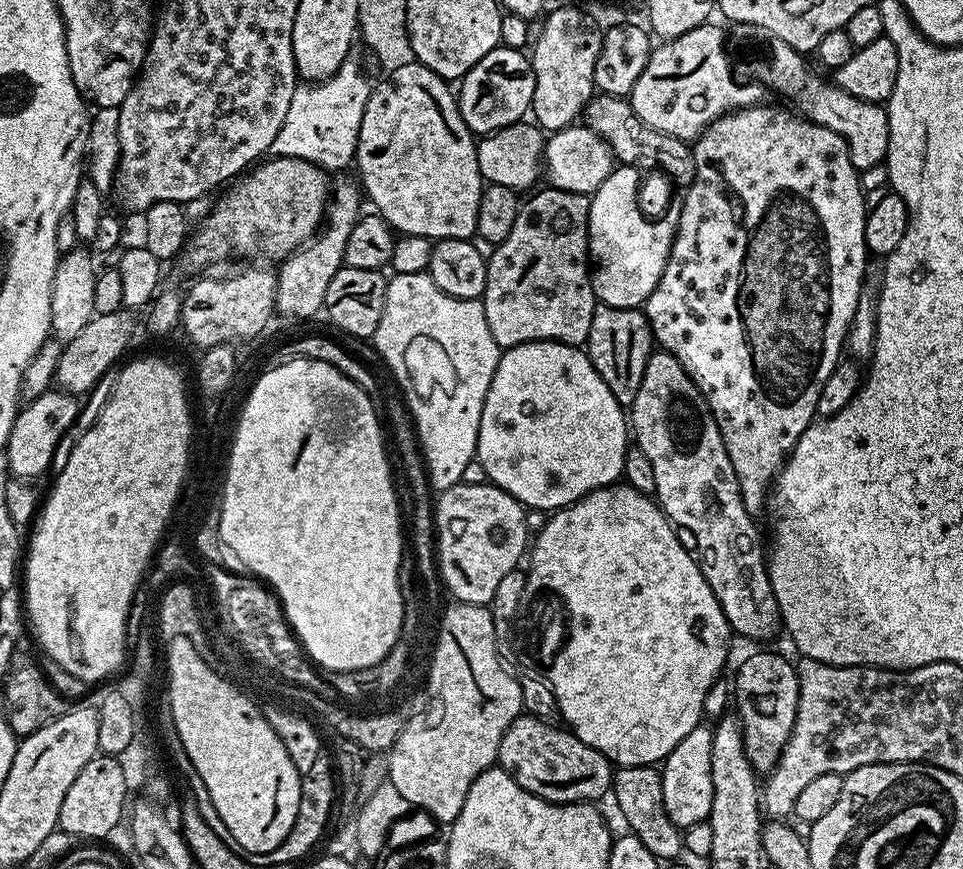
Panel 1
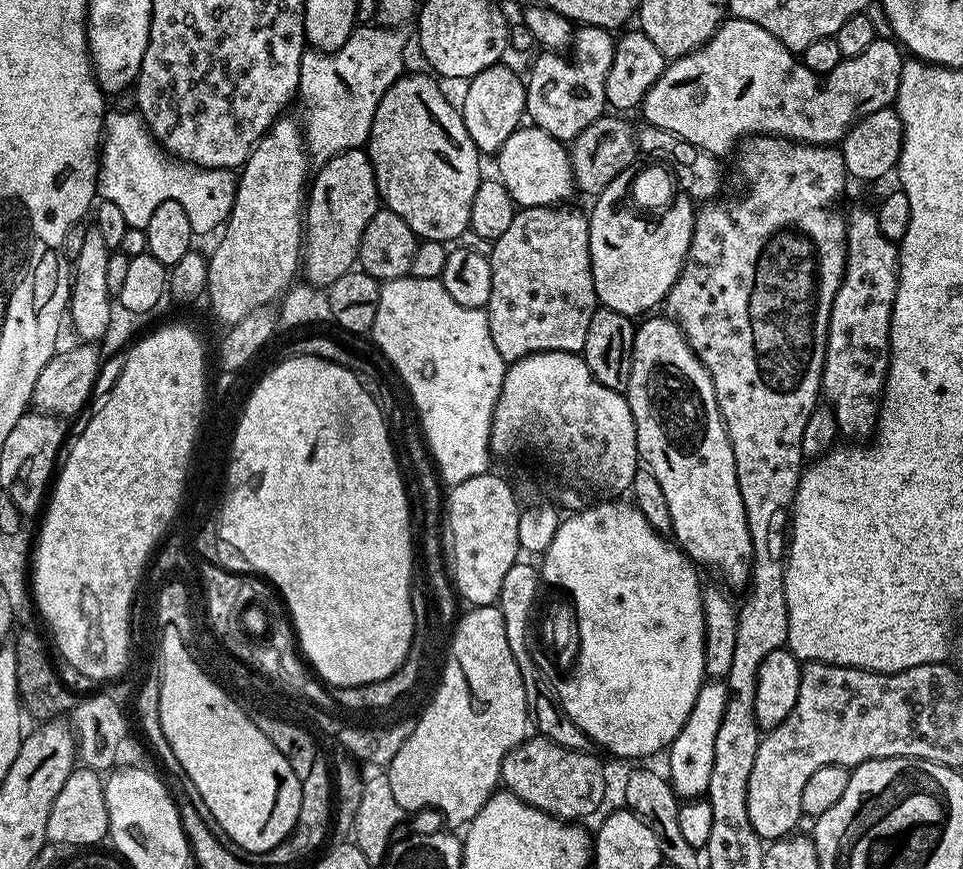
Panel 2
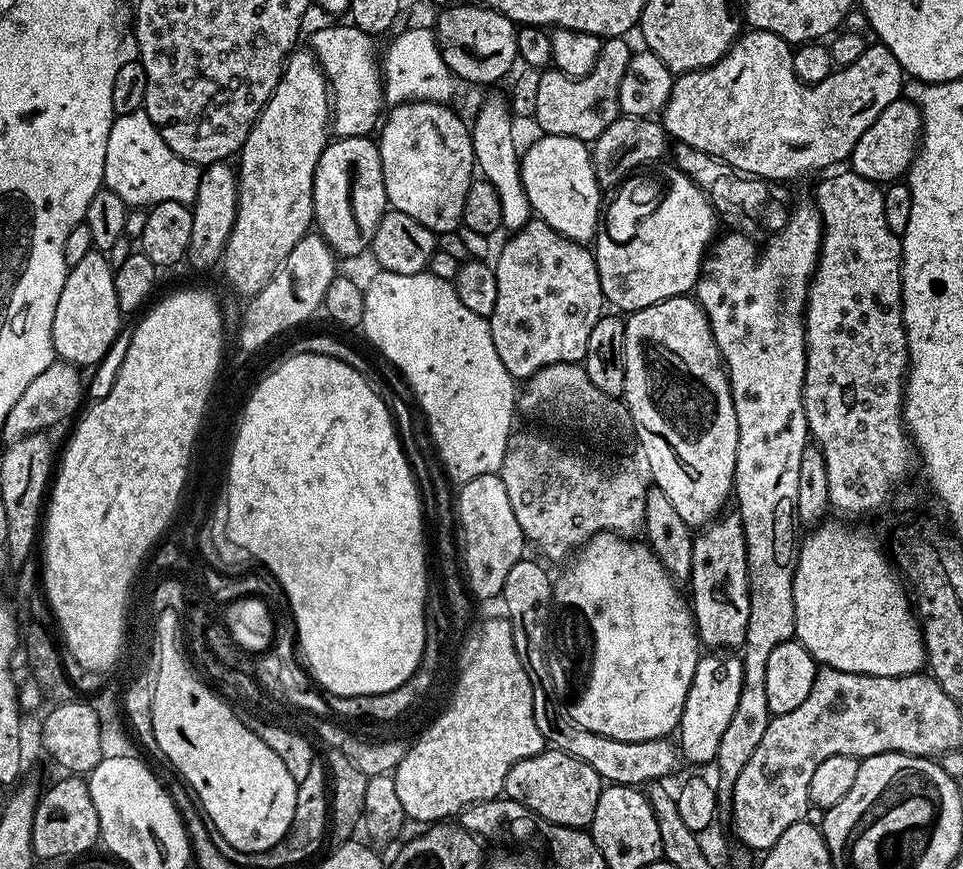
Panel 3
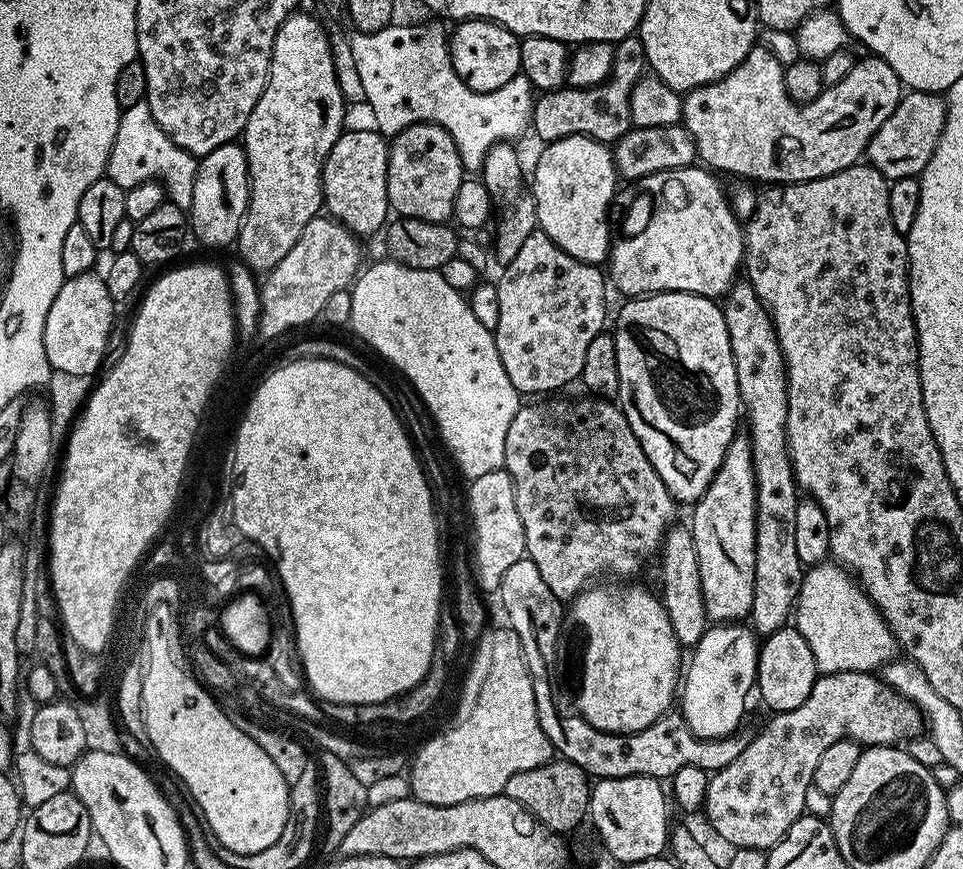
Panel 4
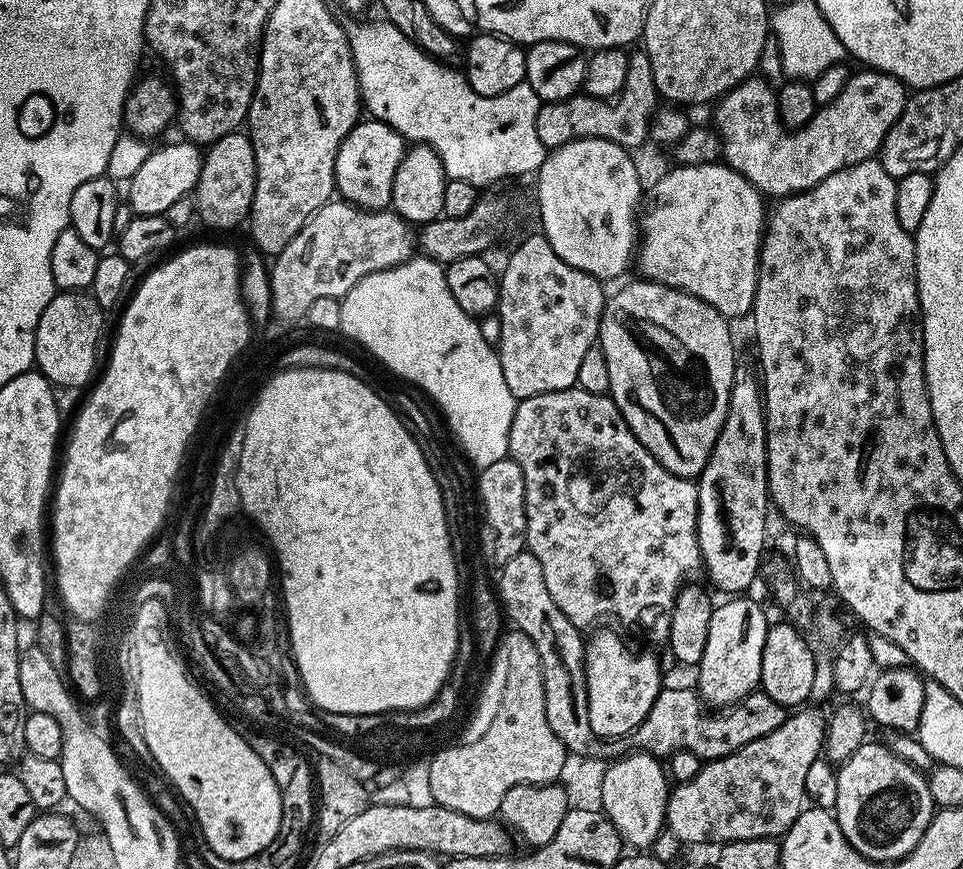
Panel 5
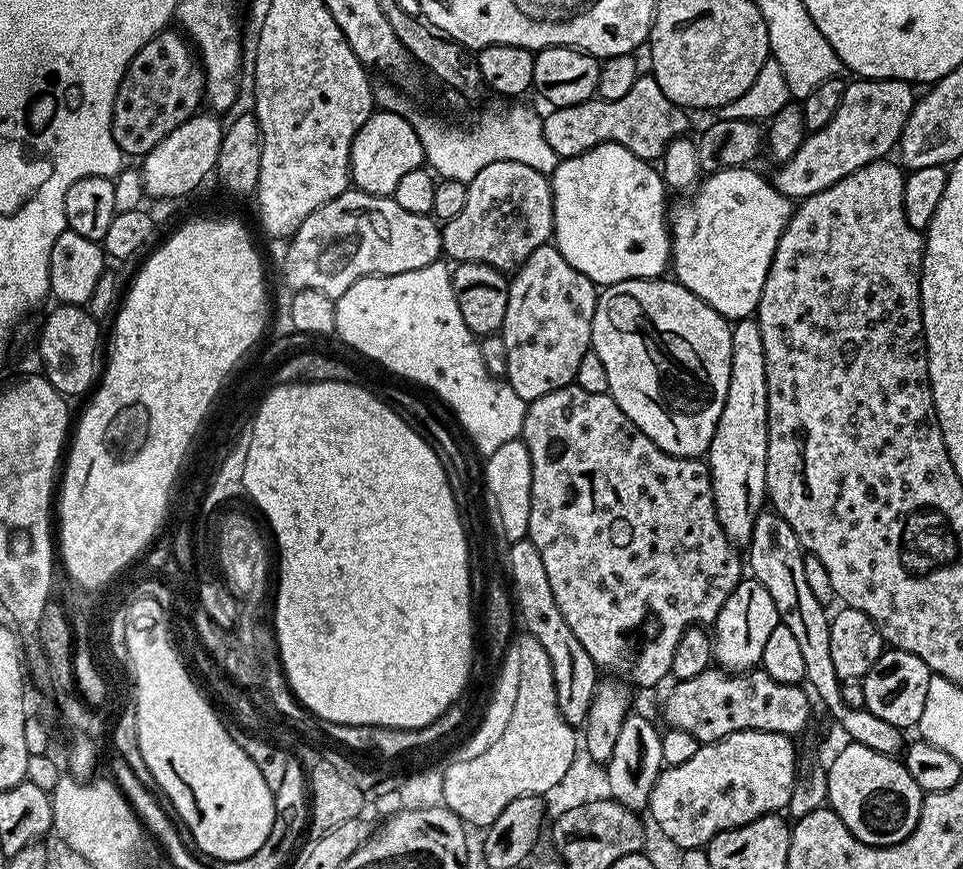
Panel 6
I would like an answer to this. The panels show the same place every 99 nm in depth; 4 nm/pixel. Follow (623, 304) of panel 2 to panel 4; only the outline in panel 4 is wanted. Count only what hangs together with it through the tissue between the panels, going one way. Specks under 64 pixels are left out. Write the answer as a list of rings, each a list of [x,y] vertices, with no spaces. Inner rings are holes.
[[[704,166],[675,168],[651,177],[650,184],[660,188],[654,192],[654,218],[642,234],[634,234],[627,243],[617,239],[606,261],[611,283],[613,280],[617,290],[625,292],[625,297],[650,296],[654,292],[693,292],[699,296],[720,298],[731,289],[737,279],[736,271],[741,271],[744,262],[744,229],[732,212],[729,197],[715,178]]]

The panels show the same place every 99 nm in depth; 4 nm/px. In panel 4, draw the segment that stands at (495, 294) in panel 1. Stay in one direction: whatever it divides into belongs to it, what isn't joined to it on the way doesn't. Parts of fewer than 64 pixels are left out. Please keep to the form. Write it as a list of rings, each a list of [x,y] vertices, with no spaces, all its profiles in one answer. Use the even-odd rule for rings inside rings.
[[[539,230],[534,231],[530,234],[529,238],[527,238],[526,242],[523,243],[522,247],[520,247],[518,254],[515,255],[514,260],[510,262],[509,265],[506,265],[502,268],[502,273],[500,276],[500,280],[497,279],[495,281],[496,289],[498,290],[498,326],[494,330],[494,335],[496,337],[496,345],[498,346],[498,358],[502,358],[502,366],[506,366],[506,378],[510,378],[510,382],[513,386],[521,392],[525,397],[528,398],[536,398],[539,397],[541,394],[556,394],[559,388],[564,388],[567,384],[576,384],[577,381],[580,379],[580,375],[582,374],[582,366],[586,362],[586,350],[590,346],[590,342],[594,342],[594,338],[598,335],[601,335],[605,331],[604,328],[604,280],[606,284],[606,276],[603,271],[597,265],[594,264],[587,264],[586,262],[582,262],[578,258],[574,258],[570,254],[566,254],[566,250],[562,250],[560,247],[557,246],[555,242],[553,242],[548,235],[544,232]]]

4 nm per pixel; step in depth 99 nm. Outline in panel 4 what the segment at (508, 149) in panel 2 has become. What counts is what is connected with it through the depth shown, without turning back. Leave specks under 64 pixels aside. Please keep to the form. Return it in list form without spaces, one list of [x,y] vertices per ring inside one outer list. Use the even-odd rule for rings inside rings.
[[[567,136],[545,143],[530,183],[539,231],[566,250],[566,254],[587,264],[603,265],[614,243],[604,215],[616,196],[616,180],[618,173],[612,148],[601,140],[589,136]]]

